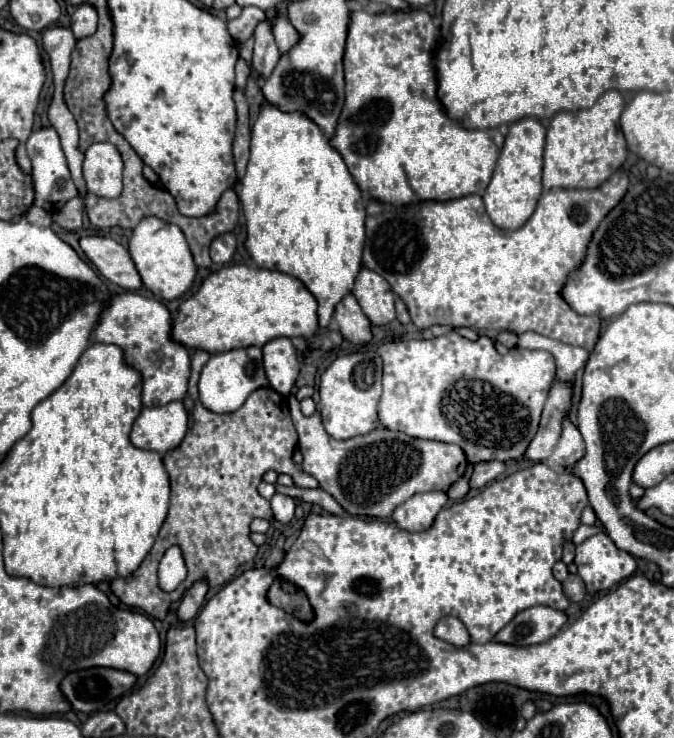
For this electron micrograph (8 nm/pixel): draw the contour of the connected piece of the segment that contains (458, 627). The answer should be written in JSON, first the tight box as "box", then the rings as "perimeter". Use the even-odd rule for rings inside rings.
{"box":[435,617,471,647],"perimeter":[[[443,617],[435,625],[435,637],[443,639],[443,641],[455,645],[455,647],[465,647],[471,641],[465,625],[457,617]]]}

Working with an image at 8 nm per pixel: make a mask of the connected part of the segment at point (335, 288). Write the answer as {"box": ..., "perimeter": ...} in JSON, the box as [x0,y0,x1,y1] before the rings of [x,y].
{"box":[233,105,365,329],"perimeter":[[[265,105],[251,131],[251,157],[245,177],[233,187],[245,213],[247,239],[245,249],[261,269],[281,271],[297,277],[317,299],[319,327],[327,329],[335,305],[351,293],[355,277],[361,271],[365,241],[365,205],[361,191],[347,171],[341,155],[331,149],[321,129],[301,117],[301,113],[283,113],[275,105]]]}

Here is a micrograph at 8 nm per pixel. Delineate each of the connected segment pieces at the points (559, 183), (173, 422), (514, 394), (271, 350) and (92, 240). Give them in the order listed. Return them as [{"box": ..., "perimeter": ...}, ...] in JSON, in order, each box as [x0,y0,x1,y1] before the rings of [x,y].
[{"box":[543,91,627,189],"perimeter":[[[605,91],[599,101],[581,111],[557,113],[547,129],[543,155],[543,187],[545,189],[595,189],[609,179],[625,161],[627,147],[619,131],[619,115],[623,97],[619,91]]]},{"box":[131,401,187,453],"perimeter":[[[181,401],[163,407],[143,407],[131,429],[131,443],[139,449],[165,453],[175,449],[187,431],[187,413]]]},{"box":[377,333,555,463],"perimeter":[[[447,333],[441,337],[433,339],[415,339],[415,341],[399,341],[399,343],[385,343],[377,349],[377,353],[383,359],[383,393],[379,399],[379,421],[391,429],[391,431],[401,431],[409,437],[419,437],[419,439],[431,439],[431,441],[441,441],[441,443],[455,443],[459,445],[469,463],[481,463],[481,461],[509,461],[509,459],[521,459],[537,433],[541,411],[549,393],[551,383],[555,381],[555,359],[547,351],[529,351],[521,347],[513,347],[507,355],[499,355],[495,349],[495,341],[491,337],[479,335],[477,341],[469,341],[457,333]]]},{"box":[261,337,301,397],"perimeter":[[[277,337],[277,339],[271,339],[269,343],[265,343],[261,351],[263,351],[265,371],[267,371],[271,387],[277,393],[287,397],[291,387],[297,381],[299,367],[301,367],[297,349],[293,347],[289,337]]]},{"box":[79,235,141,291],"perimeter":[[[89,235],[79,239],[79,247],[105,279],[127,291],[141,289],[139,273],[123,245],[109,237]]]}]

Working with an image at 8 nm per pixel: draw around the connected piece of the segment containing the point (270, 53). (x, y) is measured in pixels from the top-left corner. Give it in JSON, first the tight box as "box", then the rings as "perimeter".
{"box":[253,15,281,77],"perimeter":[[[267,15],[265,23],[259,23],[255,27],[255,49],[253,49],[253,73],[255,75],[263,75],[269,77],[273,67],[277,65],[281,53],[275,45],[275,37],[273,37],[273,23],[277,21],[277,15]]]}

